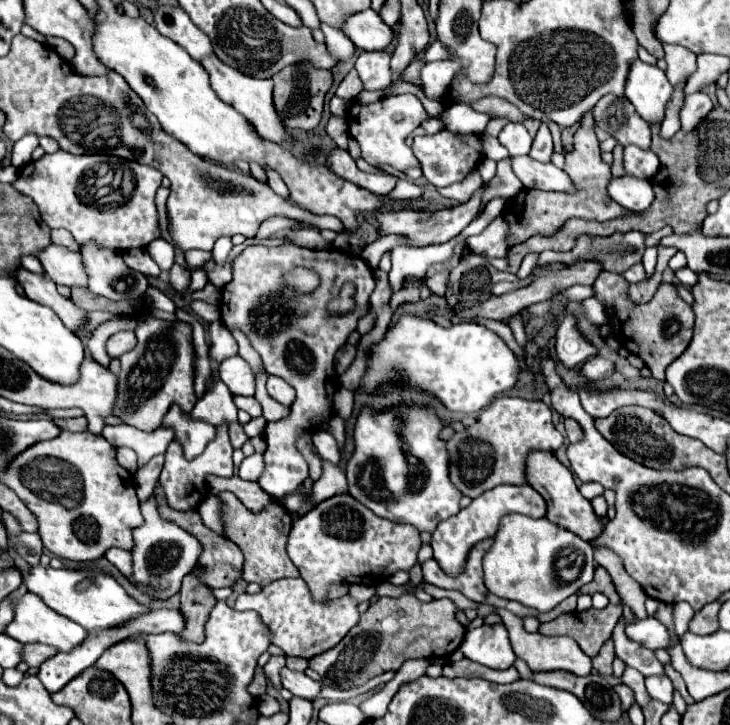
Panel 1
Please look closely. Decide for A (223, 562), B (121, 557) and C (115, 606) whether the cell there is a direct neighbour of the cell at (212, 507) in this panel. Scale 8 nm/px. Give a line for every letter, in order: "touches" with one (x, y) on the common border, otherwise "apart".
A: touches (206, 525)
B: apart
C: apart

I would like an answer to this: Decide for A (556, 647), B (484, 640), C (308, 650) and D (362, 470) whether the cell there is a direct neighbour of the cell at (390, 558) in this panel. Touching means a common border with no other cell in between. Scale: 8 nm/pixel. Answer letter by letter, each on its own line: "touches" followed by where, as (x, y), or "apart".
A: apart
B: apart
C: touches (310, 590)
D: touches (380, 516)

